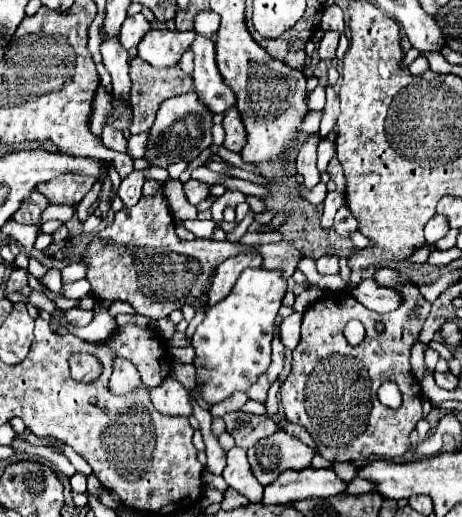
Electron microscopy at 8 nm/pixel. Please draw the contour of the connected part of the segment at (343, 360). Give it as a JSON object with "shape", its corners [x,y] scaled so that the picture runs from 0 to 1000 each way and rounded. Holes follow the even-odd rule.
{"shape":[[[825,515],[812,522],[812,545],[842,553],[851,561],[859,561],[864,569],[872,569],[872,584],[859,600],[842,603],[842,607],[807,607],[803,600],[794,600],[790,592],[773,588],[773,580],[764,580],[751,565],[721,565],[712,573],[695,573],[682,588],[673,588],[660,603],[656,603],[656,623],[652,623],[652,654],[647,665],[634,677],[634,712],[621,727],[621,735],[613,739],[604,762],[608,762],[608,785],[617,793],[617,805],[626,816],[634,820],[652,820],[673,847],[686,859],[686,874],[716,890],[716,894],[799,894],[799,890],[864,890],[868,882],[877,882],[890,870],[890,851],[885,839],[898,832],[898,820],[916,809],[916,758],[911,747],[903,739],[903,731],[890,720],[890,704],[885,704],[885,677],[894,669],[894,662],[907,654],[911,634],[929,611],[933,588],[916,576],[916,569],[907,565],[907,557],[894,545],[877,545],[868,549],[859,542],[864,522],[855,518],[838,518]],[[898,592],[911,592],[911,611],[903,619],[885,619],[885,603]],[[755,619],[777,619],[786,623],[794,646],[790,658],[773,669],[760,669],[742,646],[742,634]],[[825,619],[833,627],[829,642],[812,642],[807,627]],[[829,739],[855,739],[872,762],[872,781],[864,789],[838,789],[820,778],[816,770],[816,750]]]}

